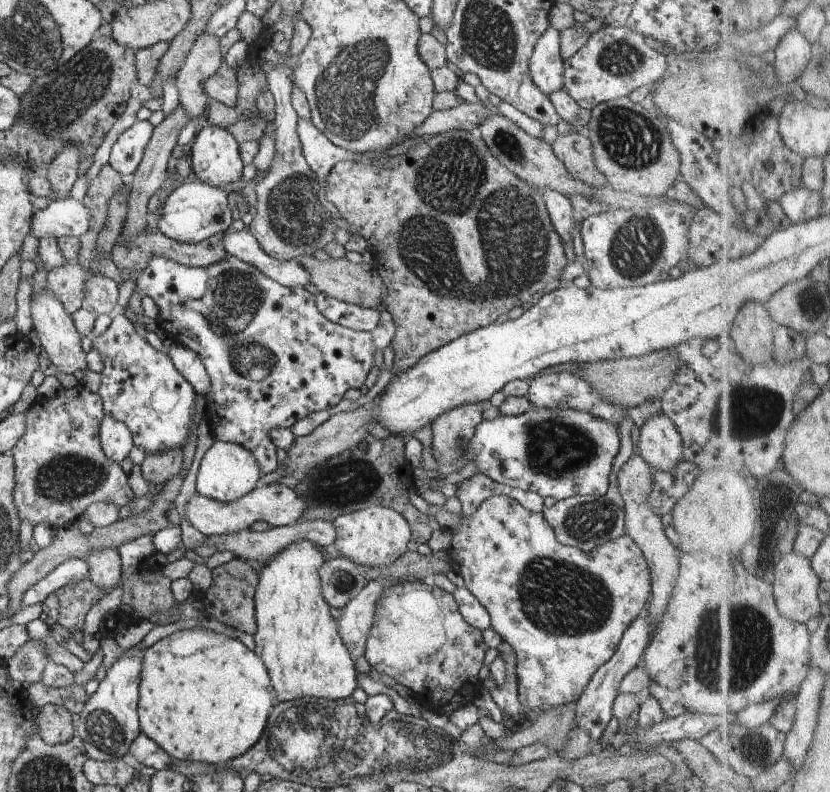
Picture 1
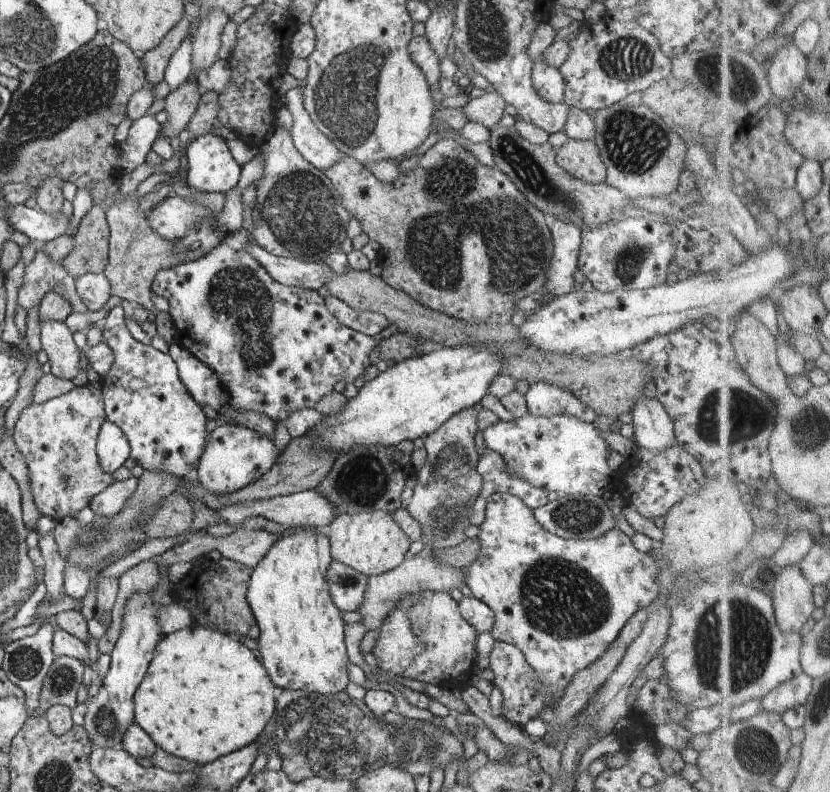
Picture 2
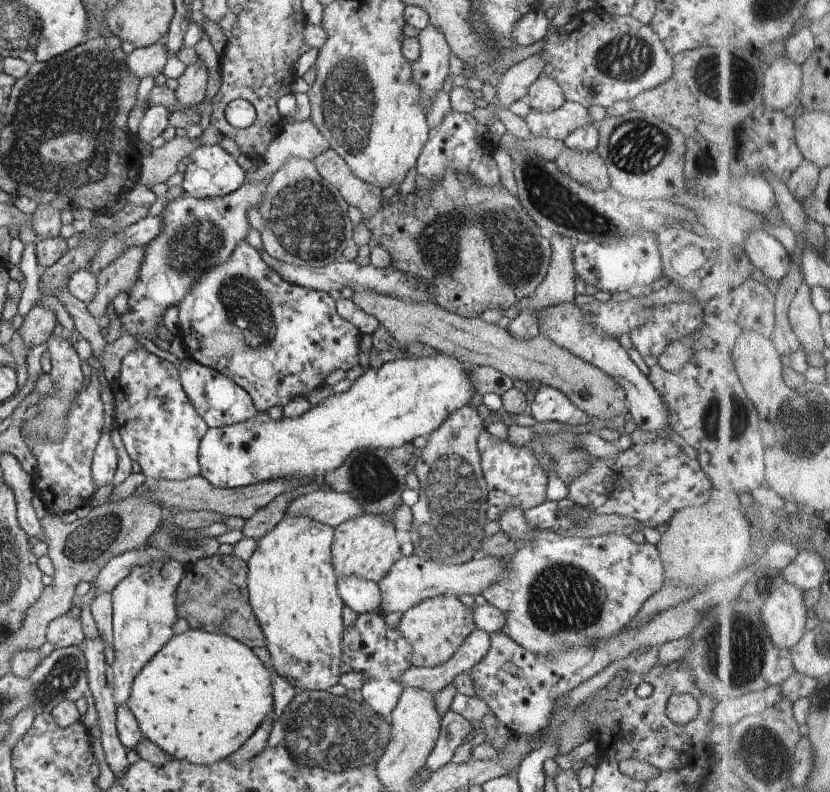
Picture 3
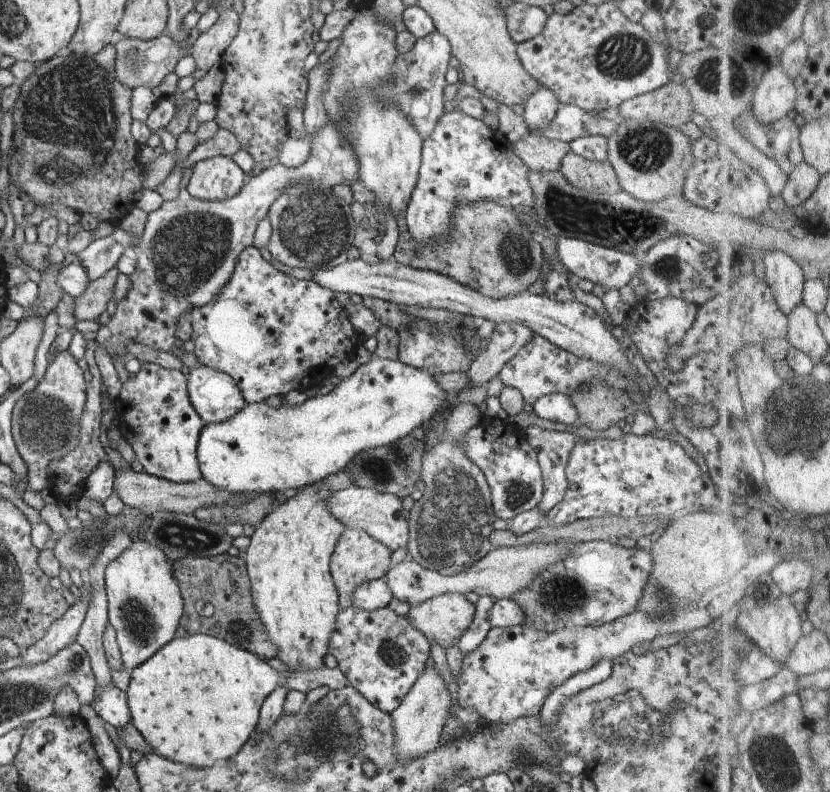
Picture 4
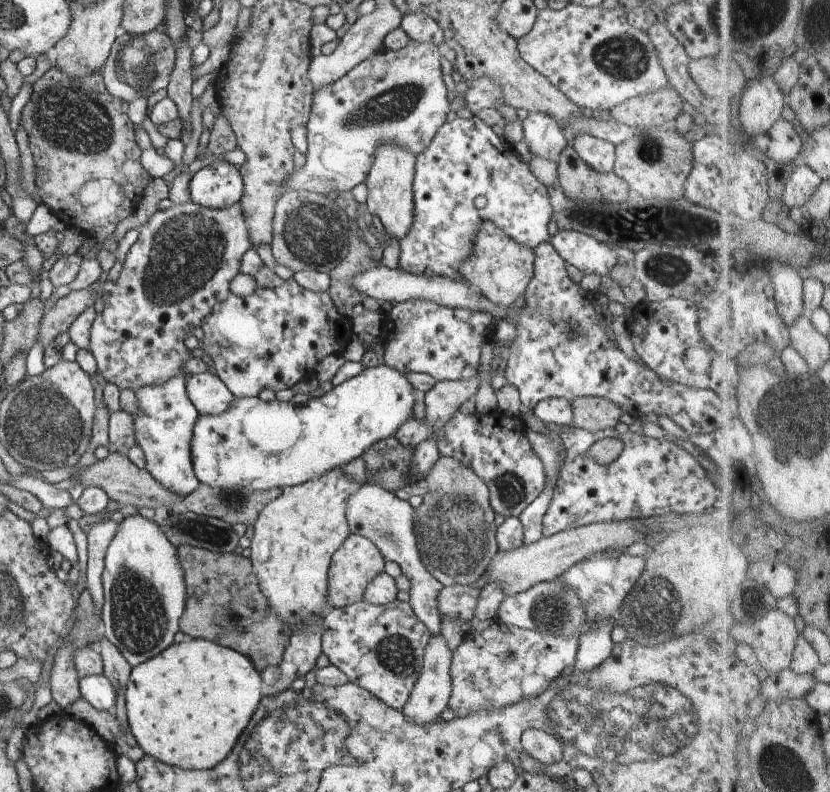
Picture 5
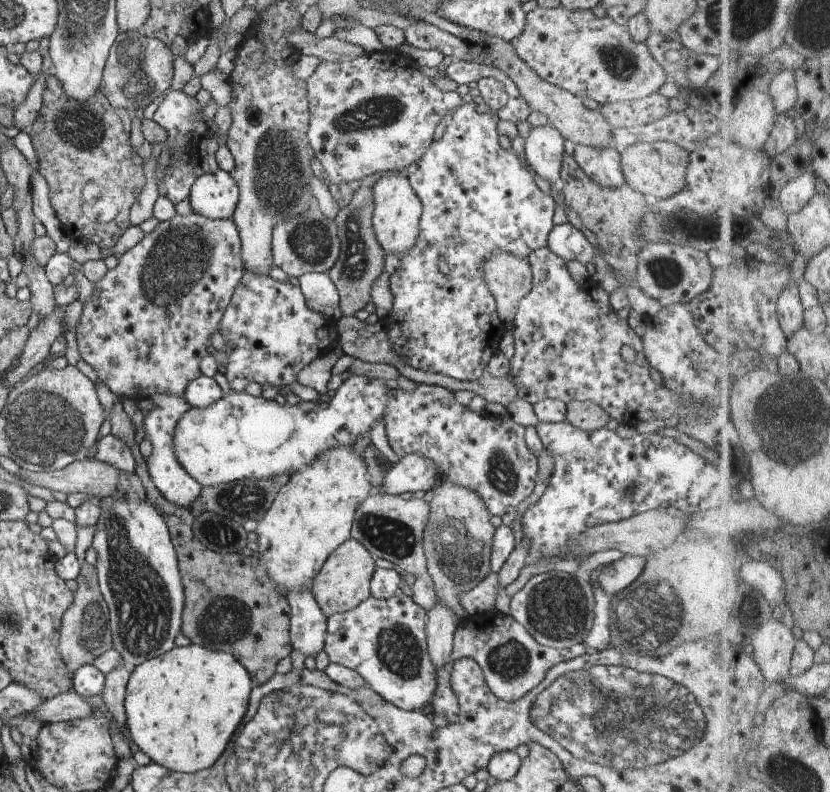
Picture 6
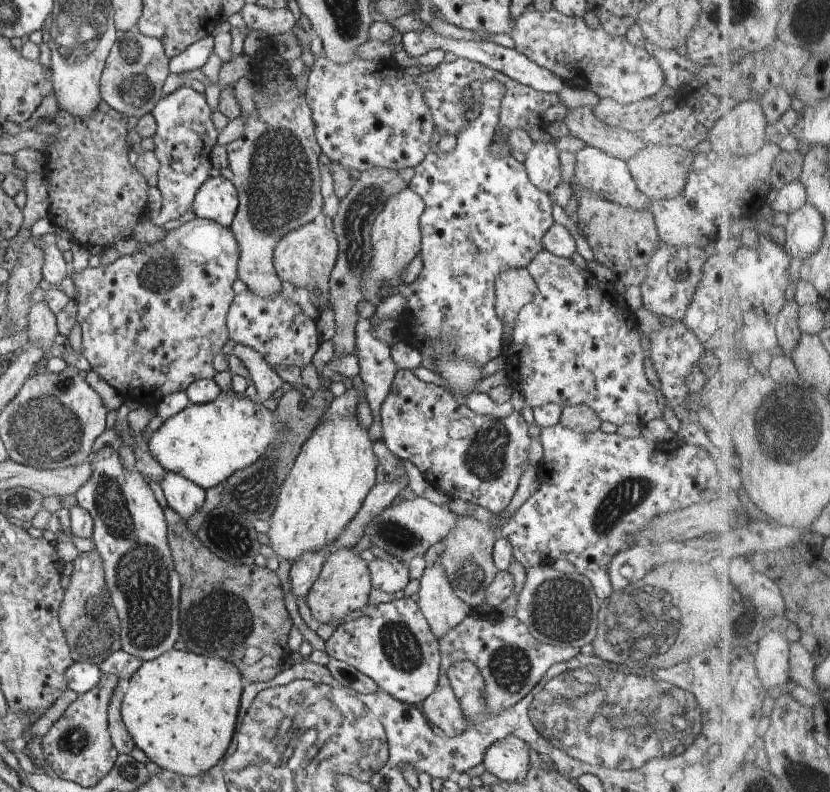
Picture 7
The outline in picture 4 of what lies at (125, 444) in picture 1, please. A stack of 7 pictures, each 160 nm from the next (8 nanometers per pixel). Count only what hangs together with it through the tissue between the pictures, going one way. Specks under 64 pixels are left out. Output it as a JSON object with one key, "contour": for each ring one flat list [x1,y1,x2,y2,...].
{"contour":[[107,458,100,460,99,465,92,470,92,473,85,481,82,497,87,497,92,503,104,502,112,496,114,488,115,469,112,462]]}

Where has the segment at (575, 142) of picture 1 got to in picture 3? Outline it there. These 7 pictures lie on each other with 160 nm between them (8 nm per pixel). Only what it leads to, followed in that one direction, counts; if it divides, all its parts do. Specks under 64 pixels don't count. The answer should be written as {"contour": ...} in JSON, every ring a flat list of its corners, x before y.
{"contour":[[566,147,556,158,555,164,561,172,568,174,575,182,580,182,590,191,609,188,606,164,596,151,581,152]]}

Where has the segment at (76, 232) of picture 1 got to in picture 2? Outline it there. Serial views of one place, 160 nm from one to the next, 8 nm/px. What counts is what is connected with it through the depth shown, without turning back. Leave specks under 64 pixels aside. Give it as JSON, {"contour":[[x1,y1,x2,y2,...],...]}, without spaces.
{"contour":[[24,203,8,205,5,208,5,217,14,230,25,234,37,245,66,234,70,222,61,212,51,215,42,209,31,209]]}

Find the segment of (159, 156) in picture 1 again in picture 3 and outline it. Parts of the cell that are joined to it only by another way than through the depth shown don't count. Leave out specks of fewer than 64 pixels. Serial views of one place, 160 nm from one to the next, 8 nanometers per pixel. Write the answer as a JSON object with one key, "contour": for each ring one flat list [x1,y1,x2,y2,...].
{"contour":[[198,59,198,62,190,64,180,78,178,86,174,91,174,96,178,98,178,108,191,108,193,105,199,106,205,99,208,83,208,68,204,62]]}

